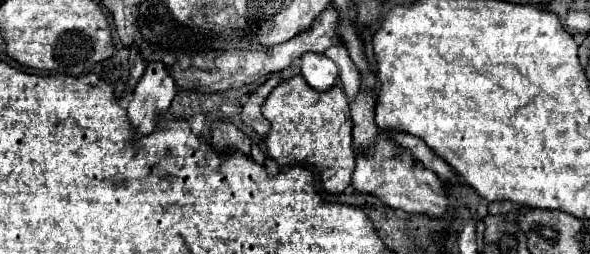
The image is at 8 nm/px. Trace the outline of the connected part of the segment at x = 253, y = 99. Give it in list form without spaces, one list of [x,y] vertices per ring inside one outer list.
[[[271,76],[271,78],[269,78],[265,84],[261,84],[253,94],[249,94],[247,102],[241,106],[241,120],[243,120],[247,126],[251,126],[261,138],[267,136],[267,132],[269,132],[269,128],[271,128],[269,120],[265,120],[263,114],[261,114],[261,104],[263,104],[263,100],[269,96],[269,92],[271,92],[279,82],[281,82],[281,80],[279,80],[277,76]]]

